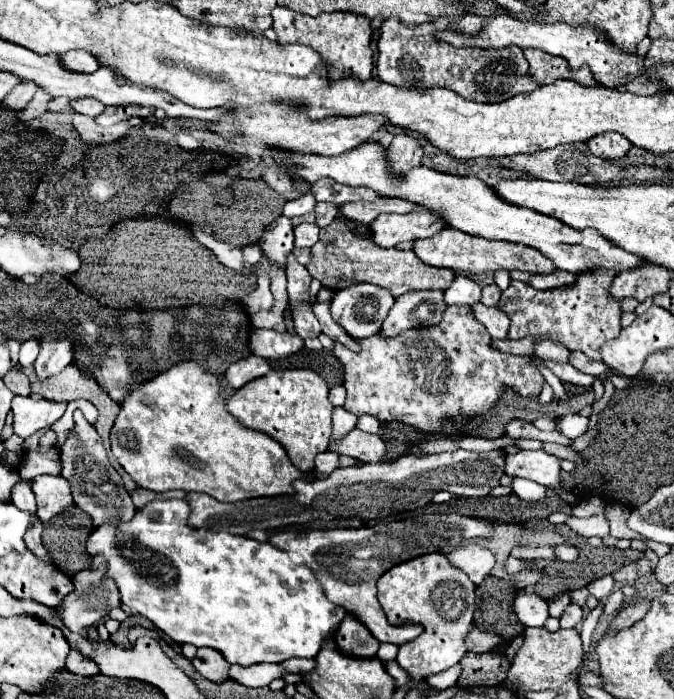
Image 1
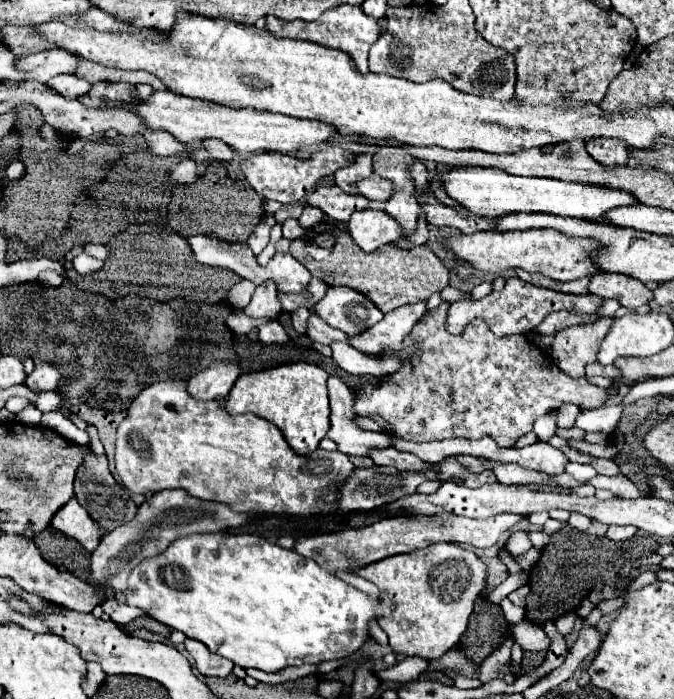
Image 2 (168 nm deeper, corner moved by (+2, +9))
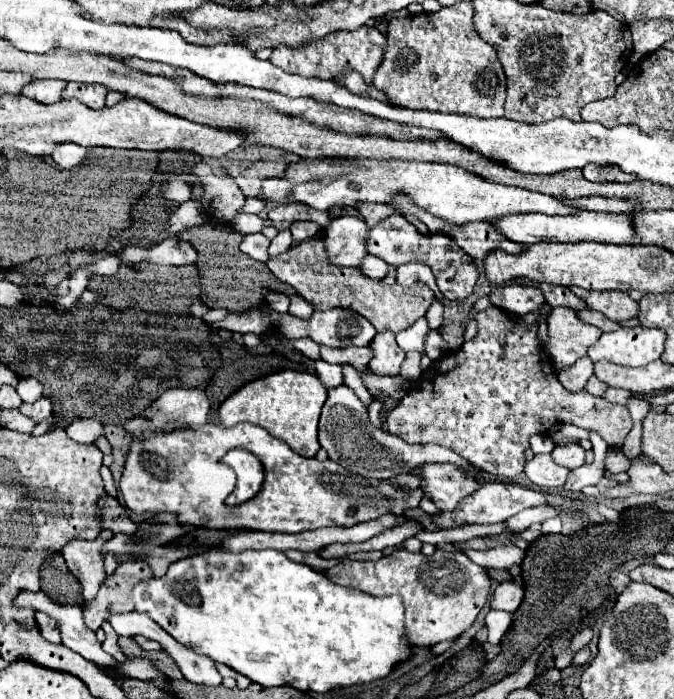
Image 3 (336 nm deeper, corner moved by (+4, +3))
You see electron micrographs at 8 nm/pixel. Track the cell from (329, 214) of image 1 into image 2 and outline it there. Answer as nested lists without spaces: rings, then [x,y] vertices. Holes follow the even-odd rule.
[[[303,208],[303,214],[299,218],[299,224],[301,224],[303,230],[309,232],[321,220],[323,220],[323,212],[319,208]]]

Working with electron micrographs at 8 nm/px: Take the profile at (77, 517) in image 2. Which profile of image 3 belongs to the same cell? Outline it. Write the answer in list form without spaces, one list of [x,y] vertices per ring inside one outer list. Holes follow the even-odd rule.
[[[101,530],[101,534],[93,542],[73,538],[61,550],[61,554],[65,556],[65,562],[67,562],[69,570],[83,584],[83,598],[85,600],[93,600],[97,596],[97,590],[99,590],[101,582],[105,580],[101,546],[111,536],[113,536],[111,530]]]

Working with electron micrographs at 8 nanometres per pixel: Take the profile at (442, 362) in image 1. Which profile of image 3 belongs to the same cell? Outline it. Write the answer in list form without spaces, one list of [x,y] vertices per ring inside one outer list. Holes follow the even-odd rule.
[[[491,306],[479,312],[477,336],[465,342],[461,350],[443,354],[439,360],[431,362],[431,368],[423,374],[419,386],[413,386],[389,412],[387,432],[403,438],[407,444],[439,444],[451,448],[483,472],[495,474],[503,482],[511,482],[523,472],[523,452],[529,448],[529,438],[533,434],[549,432],[549,428],[557,422],[569,422],[585,430],[597,430],[611,448],[621,446],[631,430],[627,406],[611,404],[605,398],[595,398],[585,390],[569,392],[561,386],[551,360],[537,342],[537,326],[529,330],[517,330],[505,322],[505,314],[497,306]],[[433,374],[435,378],[429,378]],[[437,380],[443,380],[443,388],[437,386]]]

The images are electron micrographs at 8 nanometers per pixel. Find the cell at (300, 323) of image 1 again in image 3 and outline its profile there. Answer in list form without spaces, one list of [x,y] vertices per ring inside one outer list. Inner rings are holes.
[[[319,346],[321,358],[331,362],[331,364],[353,364],[355,368],[367,368],[371,360],[371,350],[369,348],[329,348],[329,346]]]

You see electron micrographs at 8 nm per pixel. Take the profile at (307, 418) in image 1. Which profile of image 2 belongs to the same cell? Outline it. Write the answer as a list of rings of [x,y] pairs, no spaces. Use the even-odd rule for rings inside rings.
[[[307,362],[283,364],[277,368],[243,374],[235,380],[225,402],[225,410],[233,416],[251,412],[273,422],[297,454],[311,454],[329,430],[327,378],[329,374],[323,368]]]

